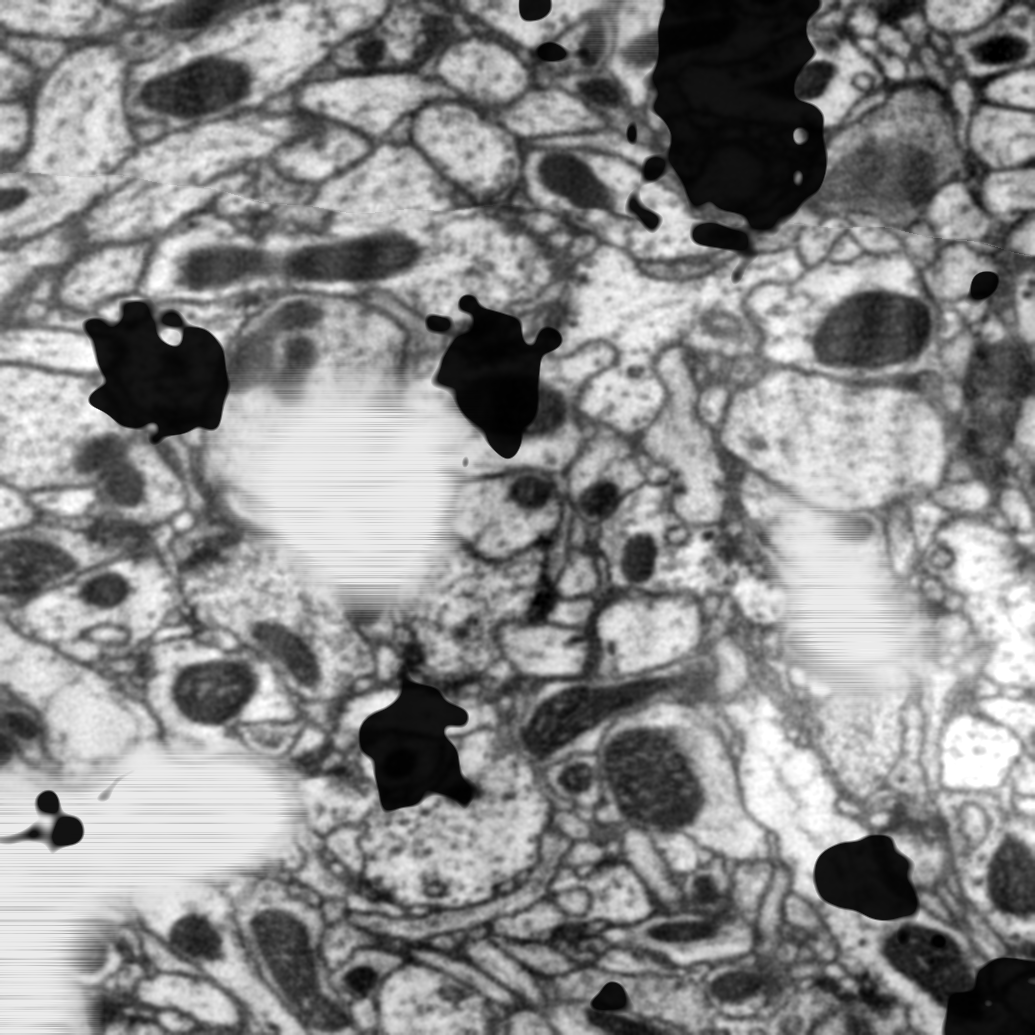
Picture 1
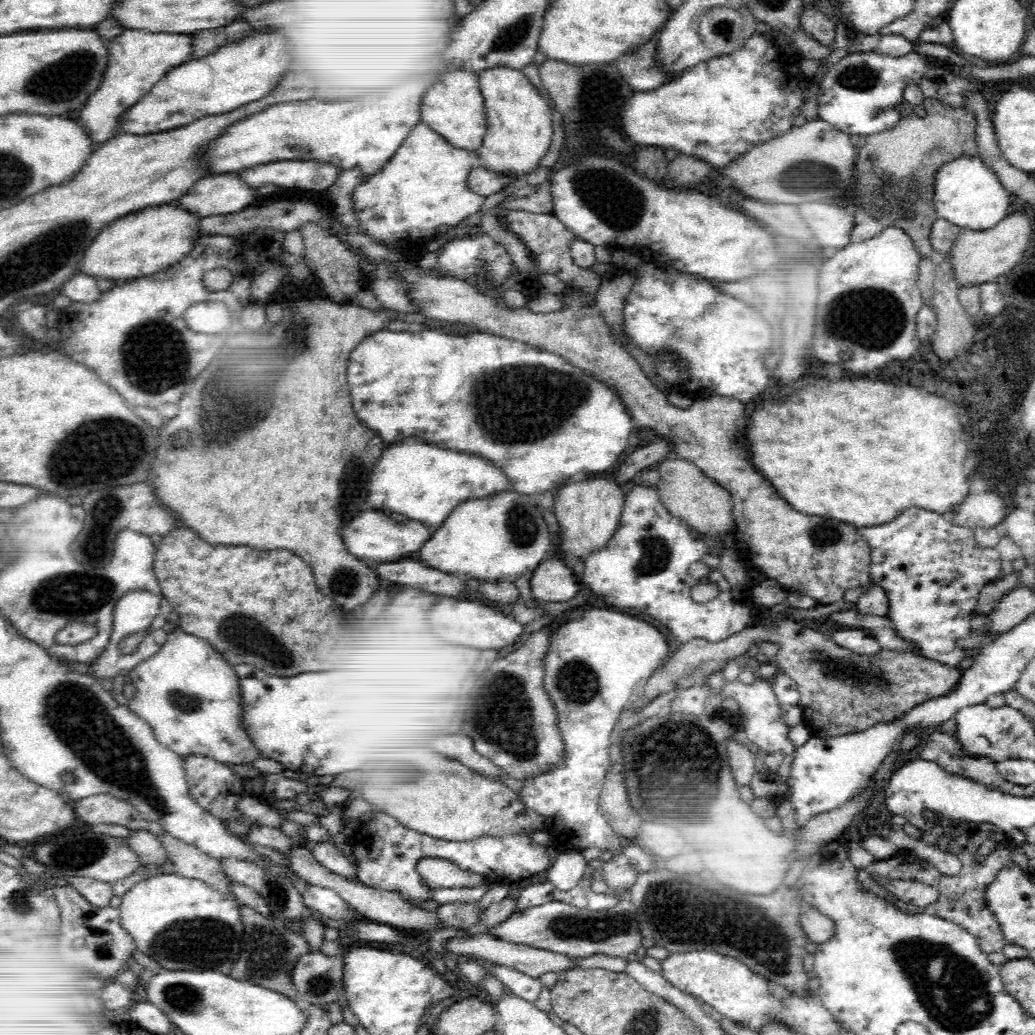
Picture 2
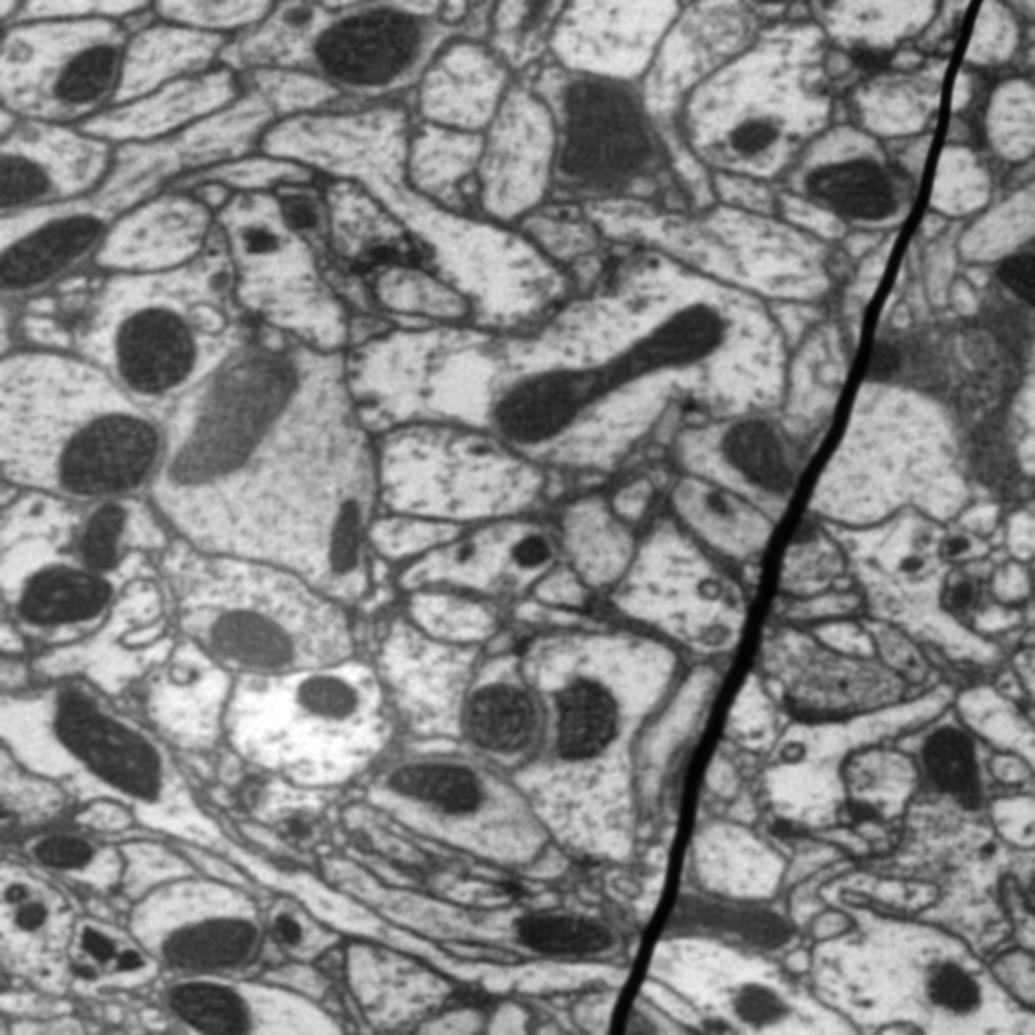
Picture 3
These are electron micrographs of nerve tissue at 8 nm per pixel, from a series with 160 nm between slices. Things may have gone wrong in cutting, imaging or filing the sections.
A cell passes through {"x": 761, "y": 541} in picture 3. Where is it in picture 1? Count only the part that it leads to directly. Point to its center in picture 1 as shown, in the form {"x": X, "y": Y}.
{"x": 679, "y": 440}

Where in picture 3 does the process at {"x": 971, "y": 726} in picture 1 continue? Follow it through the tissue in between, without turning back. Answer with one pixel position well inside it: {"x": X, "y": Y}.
{"x": 1000, "y": 723}

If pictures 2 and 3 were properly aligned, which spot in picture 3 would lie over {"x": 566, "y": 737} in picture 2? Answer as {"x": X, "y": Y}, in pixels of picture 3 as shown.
{"x": 581, "y": 742}

